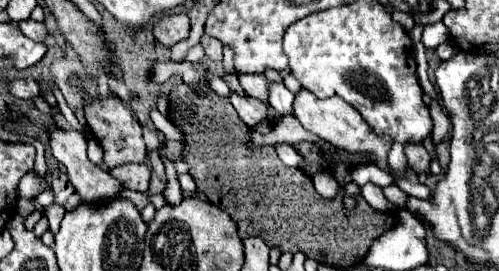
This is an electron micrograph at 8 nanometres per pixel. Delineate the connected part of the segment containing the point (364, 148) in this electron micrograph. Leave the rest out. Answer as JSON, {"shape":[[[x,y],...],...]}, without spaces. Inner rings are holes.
{"shape":[[[302,90],[296,94],[296,100],[294,100],[294,116],[308,132],[314,132],[316,136],[330,142],[332,146],[346,152],[360,152],[360,156],[366,156],[366,154],[376,156],[372,164],[382,168],[384,172],[388,170],[388,148],[392,146],[392,140],[388,140],[388,136],[376,136],[376,132],[372,132],[372,128],[364,124],[364,118],[360,116],[360,112],[356,112],[356,108],[352,108],[348,102],[340,100],[338,96],[320,100],[312,92]]]}

